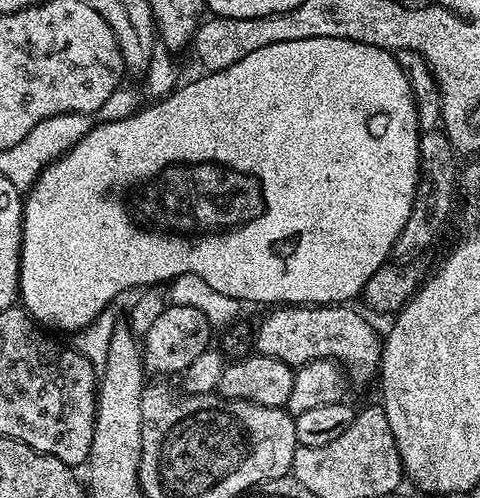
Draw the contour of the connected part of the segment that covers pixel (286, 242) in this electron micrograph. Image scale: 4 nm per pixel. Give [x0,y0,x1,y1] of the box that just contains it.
[19,37,421,333]

